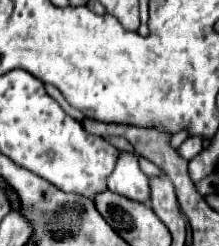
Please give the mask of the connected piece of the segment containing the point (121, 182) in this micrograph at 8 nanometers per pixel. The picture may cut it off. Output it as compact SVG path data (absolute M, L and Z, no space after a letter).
M126 151L118 155L116 167L106 179L106 189L122 197L146 203L146 195L150 195L150 185L148 177L138 167L138 155Z

